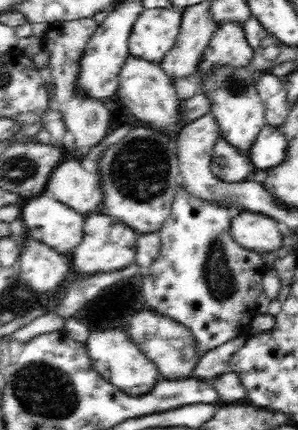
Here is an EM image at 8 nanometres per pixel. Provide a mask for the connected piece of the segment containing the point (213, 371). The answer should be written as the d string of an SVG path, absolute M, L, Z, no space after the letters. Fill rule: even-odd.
M247 335L239 336L205 352L205 355L200 356L195 369L193 369L193 376L211 381L213 378L223 375L229 370L229 359L245 345L246 340Z

